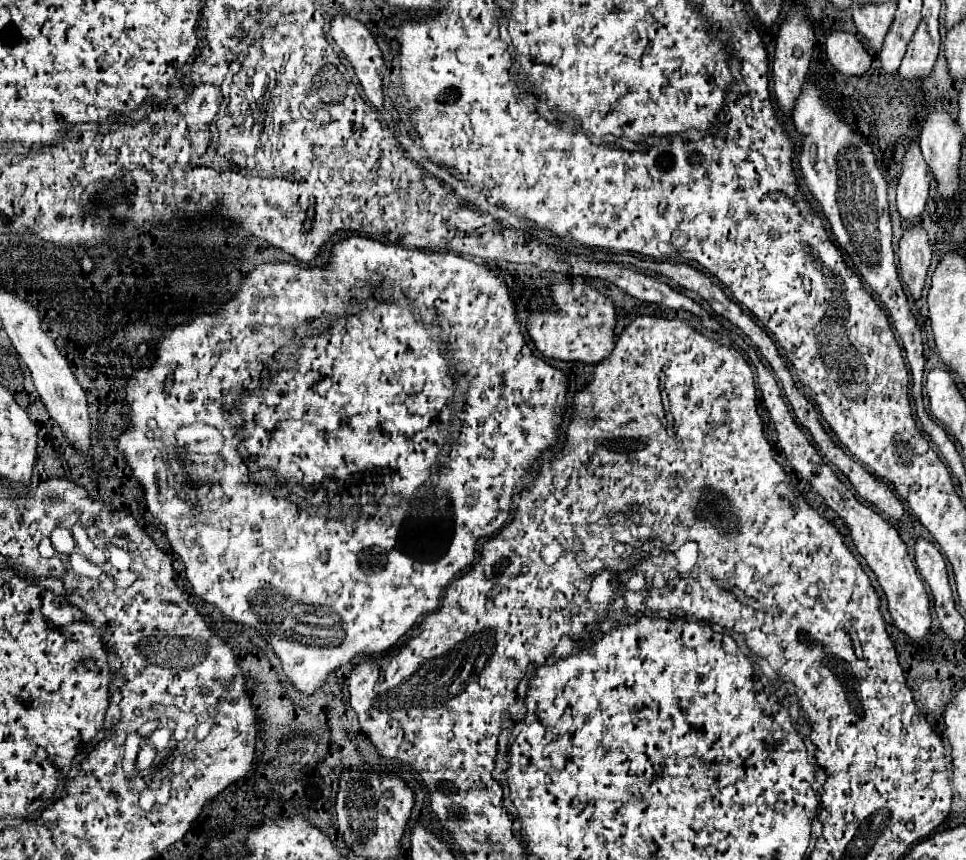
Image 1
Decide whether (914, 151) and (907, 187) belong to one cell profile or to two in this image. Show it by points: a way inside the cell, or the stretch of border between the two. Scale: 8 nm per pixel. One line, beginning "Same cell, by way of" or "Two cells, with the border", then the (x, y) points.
Same cell, by way of (912, 169)

